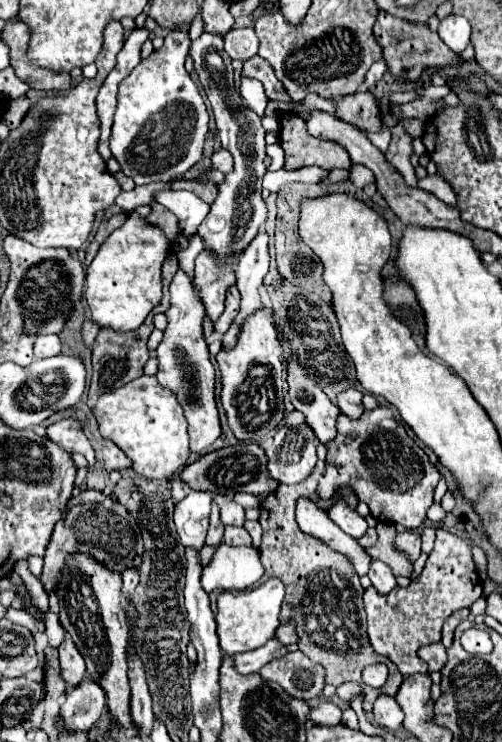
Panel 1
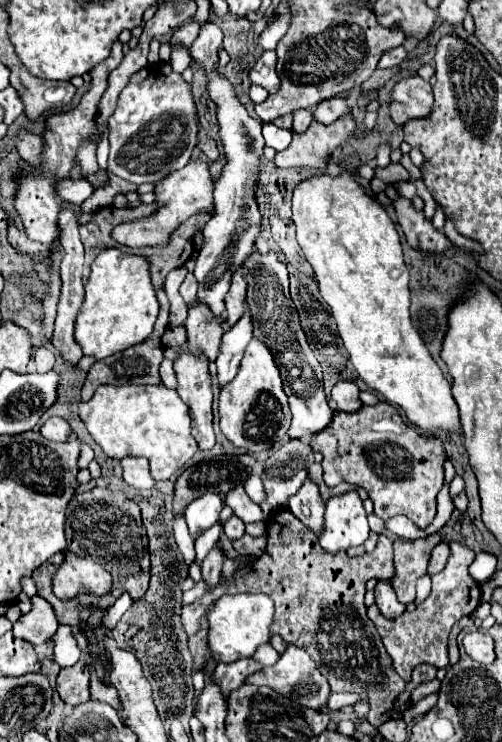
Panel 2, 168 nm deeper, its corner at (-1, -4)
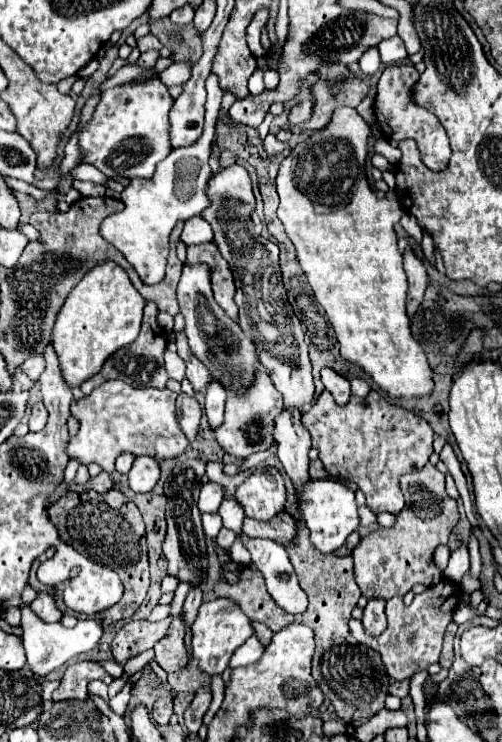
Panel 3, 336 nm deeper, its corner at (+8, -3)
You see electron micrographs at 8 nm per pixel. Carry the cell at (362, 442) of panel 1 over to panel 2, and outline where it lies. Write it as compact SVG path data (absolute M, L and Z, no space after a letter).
M377 403L375 407L363 405L357 413L335 411L335 421L327 431L313 435L311 449L323 455L323 481L327 487L335 487L341 481L351 483L355 487L363 487L373 501L375 515L381 519L389 519L393 515L407 515L419 529L427 529L427 525L435 517L435 497L445 483L443 463L447 461L441 439L425 437L417 433L413 427L405 425L401 415L389 403Z

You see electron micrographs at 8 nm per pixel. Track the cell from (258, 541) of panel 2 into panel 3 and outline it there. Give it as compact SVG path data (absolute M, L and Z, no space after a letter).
M246 538L244 544L252 554L252 564L262 572L272 600L290 614L302 614L308 606L308 596L302 590L294 566L290 564L284 546L266 538Z

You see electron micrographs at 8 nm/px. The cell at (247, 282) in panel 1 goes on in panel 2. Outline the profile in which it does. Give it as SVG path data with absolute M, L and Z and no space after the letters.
M247 309L241 315L241 319L229 331L223 333L219 357L215 361L219 385L229 383L237 375L239 361L243 359L243 351L245 351L247 343L251 341L251 337L253 337L253 321L251 321L251 313Z

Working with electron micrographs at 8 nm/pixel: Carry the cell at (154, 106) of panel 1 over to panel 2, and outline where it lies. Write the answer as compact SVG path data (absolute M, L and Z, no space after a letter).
M161 63L161 67L147 65L131 75L129 83L119 93L113 115L109 117L109 143L111 143L109 171L135 185L159 183L171 171L177 171L189 163L193 149L197 145L197 131L199 121L191 85L181 77L181 73L175 73L171 69L171 63Z

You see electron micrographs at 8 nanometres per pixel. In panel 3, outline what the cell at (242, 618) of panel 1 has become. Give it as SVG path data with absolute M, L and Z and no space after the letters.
M216 598L212 602L204 602L198 610L198 618L192 624L192 654L198 662L200 670L208 676L222 674L230 662L230 656L236 648L240 648L246 638L254 634L250 618L240 610L240 606L228 598Z

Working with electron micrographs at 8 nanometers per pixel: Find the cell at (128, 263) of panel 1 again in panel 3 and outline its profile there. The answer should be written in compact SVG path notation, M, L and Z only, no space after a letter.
M114 262L96 266L78 282L58 312L52 330L52 346L60 362L60 372L70 388L82 386L96 376L110 354L138 338L144 306L146 300L132 286L128 274Z

